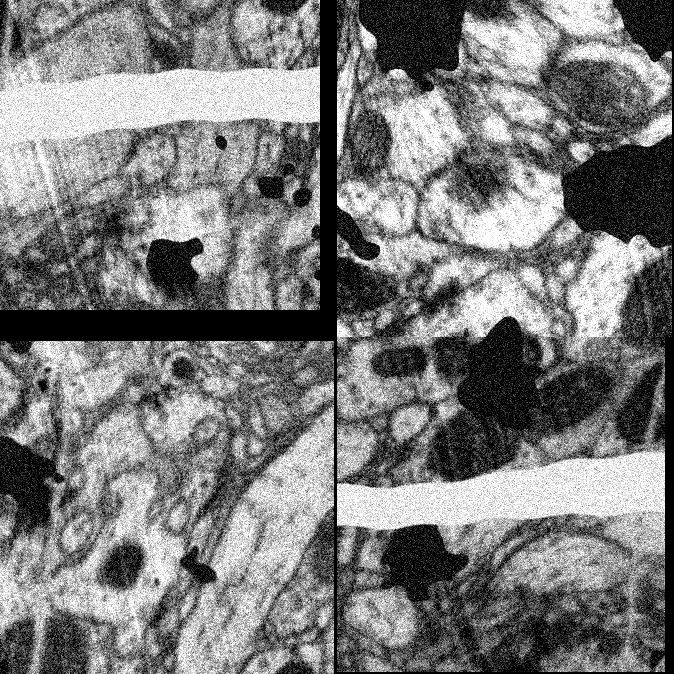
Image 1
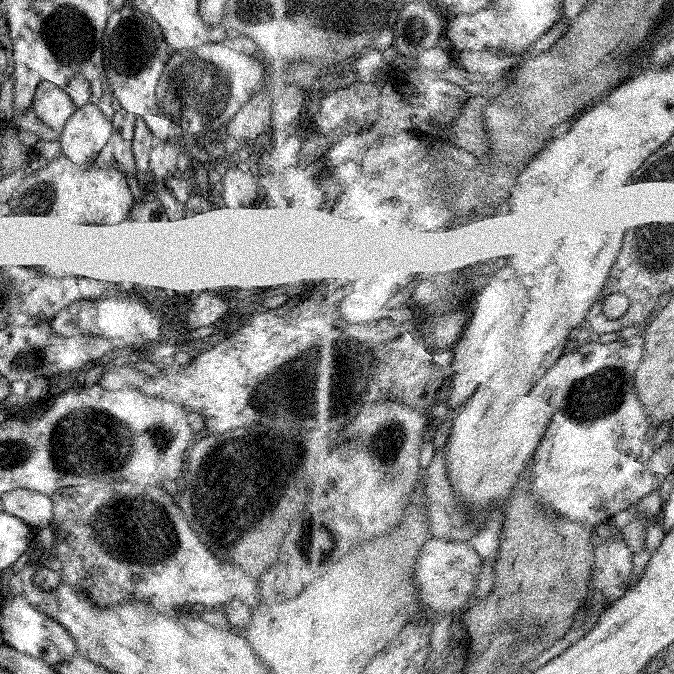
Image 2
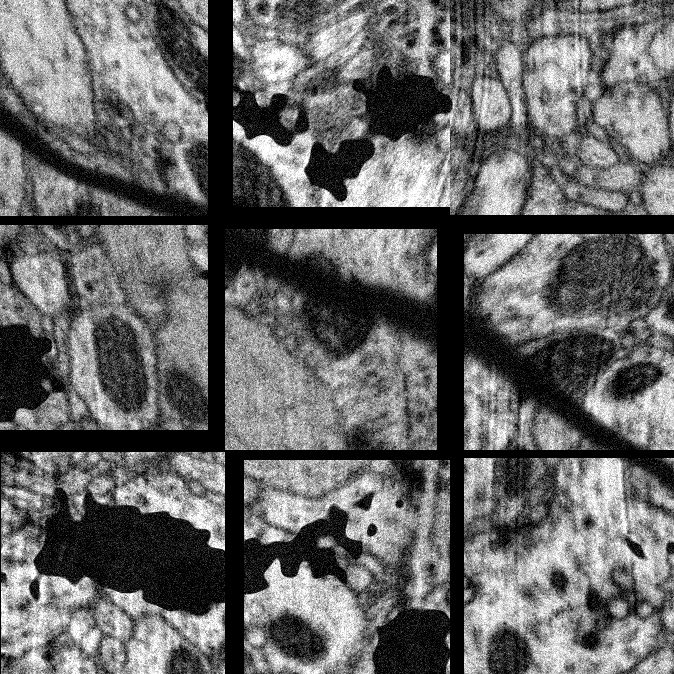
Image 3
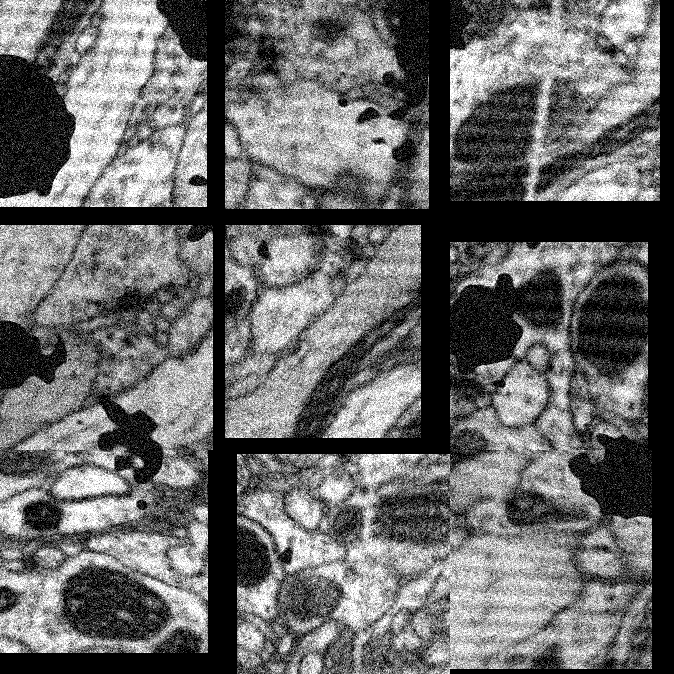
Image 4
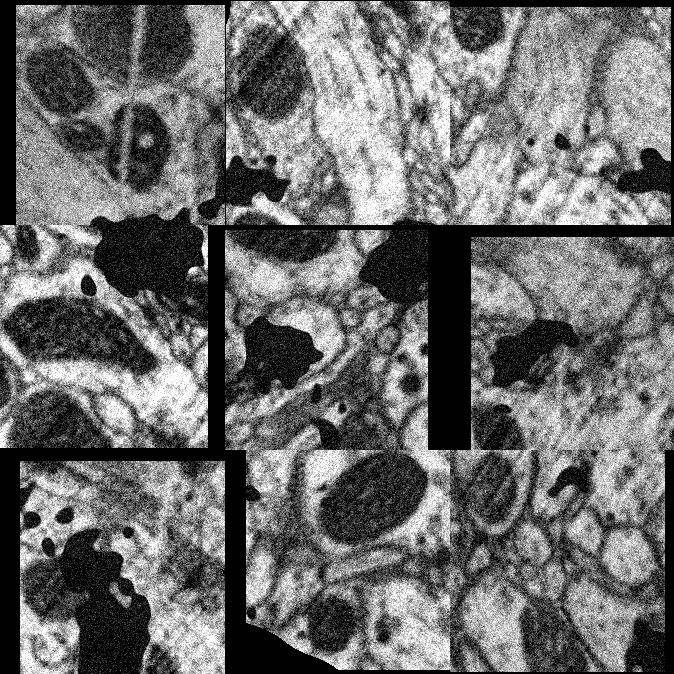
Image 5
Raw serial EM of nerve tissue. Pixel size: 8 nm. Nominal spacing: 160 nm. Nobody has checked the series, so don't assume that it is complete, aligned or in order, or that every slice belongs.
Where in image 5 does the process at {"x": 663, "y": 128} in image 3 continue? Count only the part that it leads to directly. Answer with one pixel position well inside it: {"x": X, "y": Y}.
{"x": 586, "y": 532}

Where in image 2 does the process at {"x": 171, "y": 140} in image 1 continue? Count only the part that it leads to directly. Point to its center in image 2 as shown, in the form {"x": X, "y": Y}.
{"x": 446, "y": 574}

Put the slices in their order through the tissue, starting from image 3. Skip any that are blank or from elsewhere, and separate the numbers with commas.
3, 5, 1, 2, 4

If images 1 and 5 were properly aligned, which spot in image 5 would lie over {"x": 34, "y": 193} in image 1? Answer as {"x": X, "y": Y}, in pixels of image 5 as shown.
{"x": 537, "y": 250}

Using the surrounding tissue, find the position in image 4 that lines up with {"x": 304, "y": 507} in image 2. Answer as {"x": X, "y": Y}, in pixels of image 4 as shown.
{"x": 489, "y": 472}

